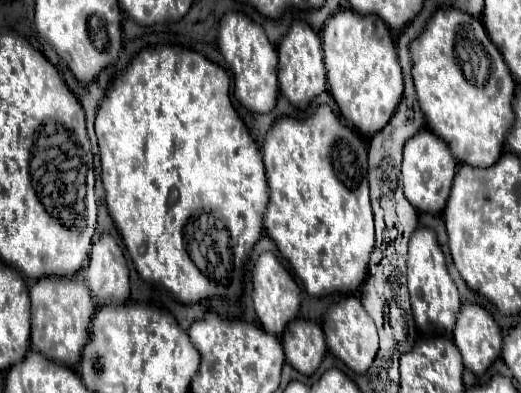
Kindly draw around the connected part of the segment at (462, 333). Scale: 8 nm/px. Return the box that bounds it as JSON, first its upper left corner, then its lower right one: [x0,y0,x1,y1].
[454,303,502,375]

